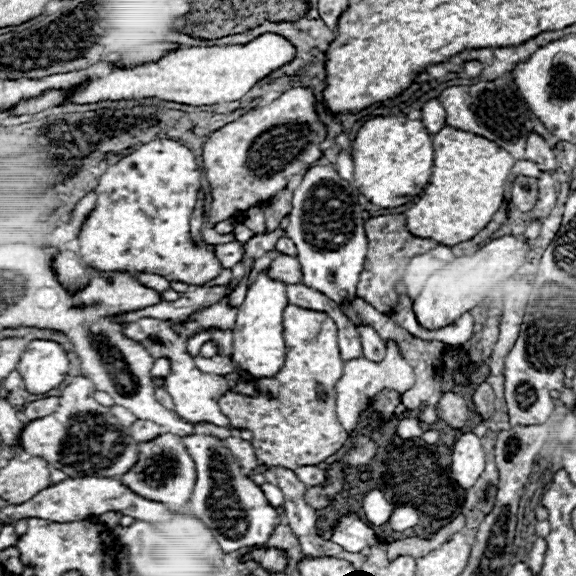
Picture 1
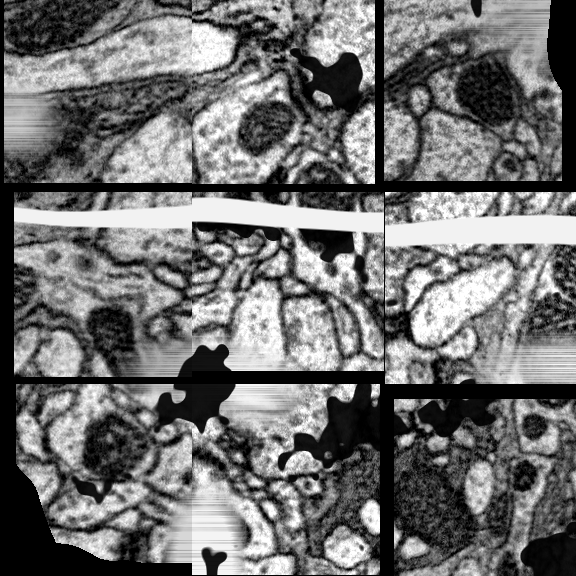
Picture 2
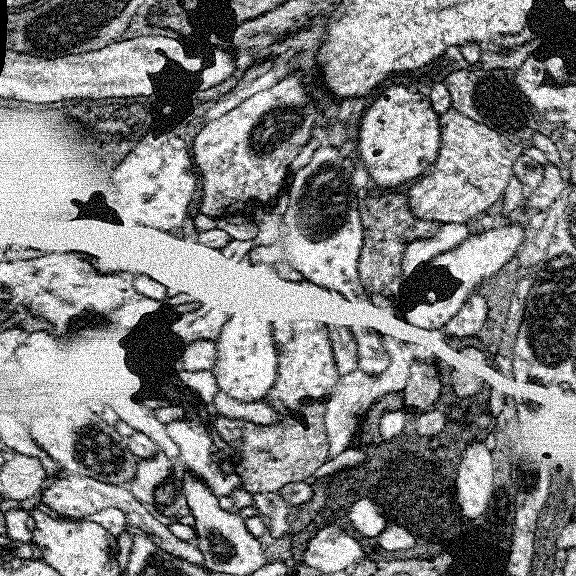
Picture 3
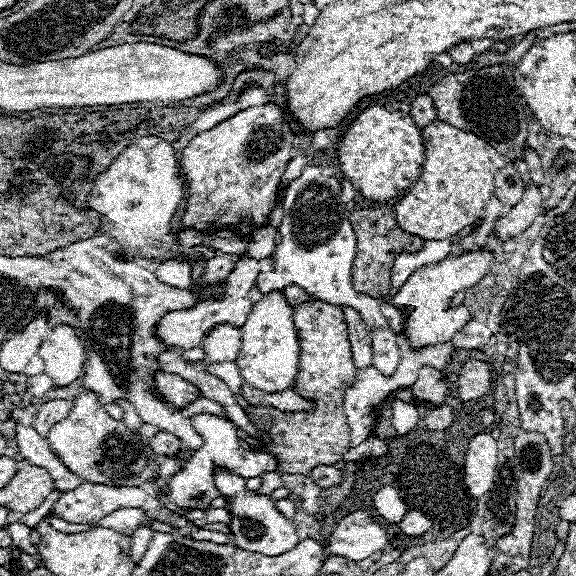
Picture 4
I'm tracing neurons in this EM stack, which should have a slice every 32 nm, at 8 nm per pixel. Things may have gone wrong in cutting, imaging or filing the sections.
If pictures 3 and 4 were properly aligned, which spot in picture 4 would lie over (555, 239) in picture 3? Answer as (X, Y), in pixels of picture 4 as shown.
(529, 260)

